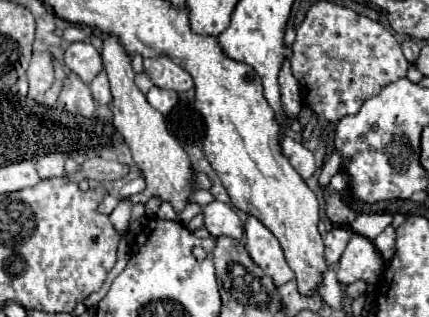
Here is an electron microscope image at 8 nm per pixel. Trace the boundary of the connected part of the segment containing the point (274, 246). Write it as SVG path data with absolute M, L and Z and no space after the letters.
M248 217L244 225L244 235L246 235L246 251L250 253L252 261L266 275L270 275L278 287L294 279L294 273L286 265L284 251L278 239L256 217Z

